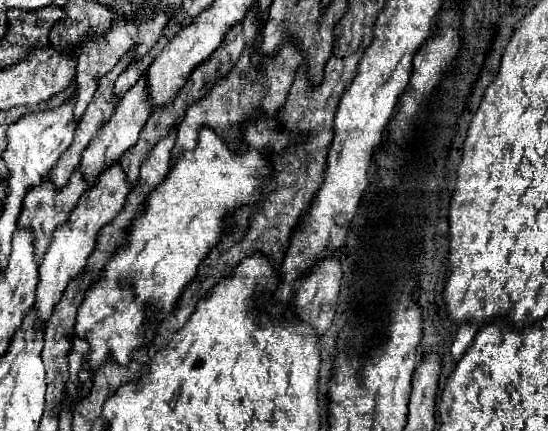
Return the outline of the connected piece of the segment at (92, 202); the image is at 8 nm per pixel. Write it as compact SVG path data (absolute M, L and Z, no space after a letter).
M116 164L116 168L108 168L108 172L104 172L104 176L100 176L100 180L96 182L96 188L92 188L92 192L88 192L86 198L80 198L80 204L72 210L68 224L64 224L64 228L60 228L60 232L56 232L56 236L52 238L52 248L48 248L48 256L44 256L44 262L40 266L40 282L36 288L34 308L36 324L40 324L40 328L50 320L52 310L60 302L68 282L84 270L86 260L94 252L98 232L102 230L102 226L106 226L118 216L120 208L126 202L128 190L130 188L126 184L126 174L122 172L122 166Z

